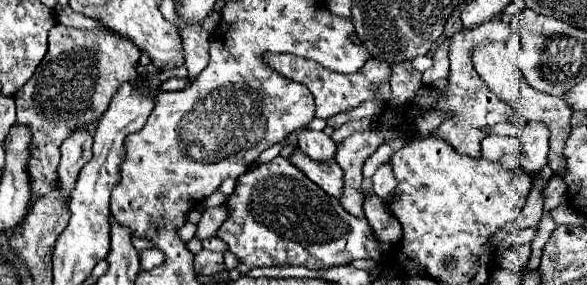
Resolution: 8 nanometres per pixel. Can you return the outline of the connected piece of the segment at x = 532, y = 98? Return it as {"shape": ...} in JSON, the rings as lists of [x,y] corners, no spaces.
{"shape":[[[481,44],[481,48],[475,48],[473,50],[473,64],[475,64],[475,70],[481,74],[481,78],[487,82],[487,86],[499,96],[503,98],[513,110],[517,116],[525,118],[525,120],[537,120],[537,122],[543,122],[549,132],[551,132],[551,138],[549,138],[549,166],[551,170],[555,172],[555,176],[561,176],[559,172],[563,170],[563,148],[565,148],[565,142],[569,138],[569,132],[571,132],[571,108],[565,104],[563,98],[559,96],[551,96],[551,94],[545,94],[545,92],[535,92],[535,88],[531,88],[527,84],[527,80],[523,80],[523,72],[519,72],[519,68],[513,68],[511,64],[507,64],[505,56],[503,56],[503,44]]]}

